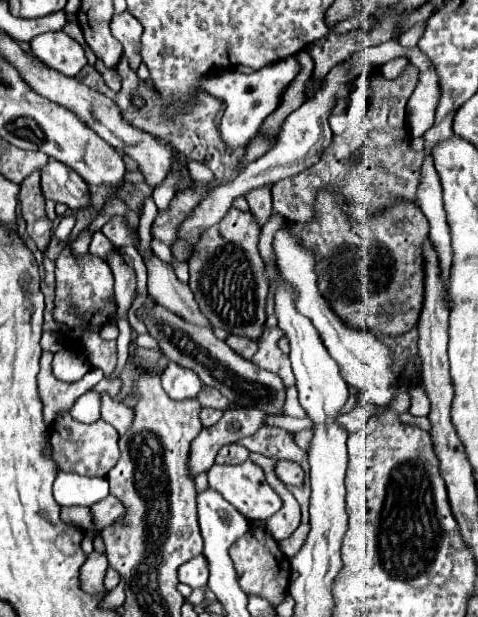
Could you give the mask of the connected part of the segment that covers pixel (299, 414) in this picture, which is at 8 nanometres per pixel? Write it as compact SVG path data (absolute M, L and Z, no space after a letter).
M295 386L287 388L285 408L283 408L281 416L295 416L295 418L305 418L305 410L299 406L299 400L297 400L297 388L295 388Z

